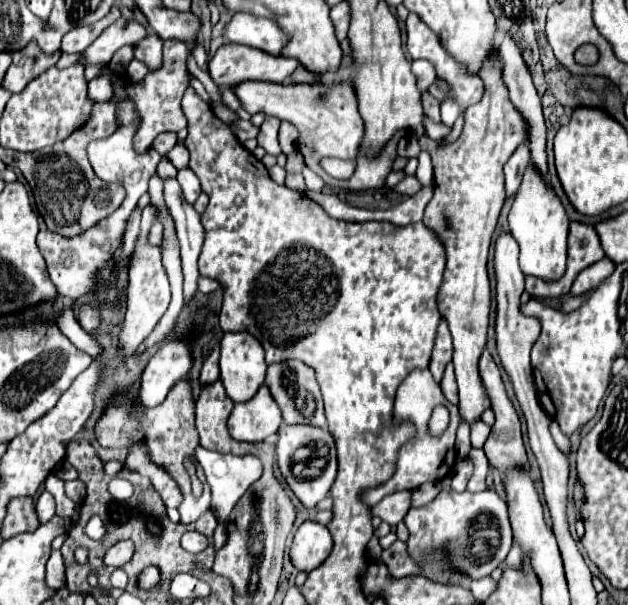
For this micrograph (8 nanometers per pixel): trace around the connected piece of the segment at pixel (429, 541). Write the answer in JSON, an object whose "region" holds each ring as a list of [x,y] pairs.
{"region":[[[450,476],[442,480],[440,492],[430,504],[408,510],[404,518],[410,532],[406,540],[408,554],[418,568],[424,568],[432,562],[432,554],[438,548],[446,548],[456,572],[464,574],[468,580],[480,580],[500,568],[512,548],[512,528],[506,502],[494,490],[484,490],[480,494],[454,492],[450,480]]]}

